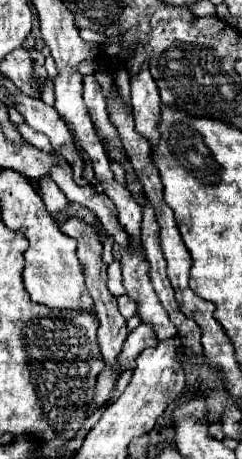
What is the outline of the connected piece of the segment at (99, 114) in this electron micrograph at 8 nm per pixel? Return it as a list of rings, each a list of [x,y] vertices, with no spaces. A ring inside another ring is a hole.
[[[85,75],[83,77],[83,101],[91,113],[93,125],[97,127],[99,135],[107,139],[111,145],[121,147],[121,139],[117,137],[117,129],[109,121],[109,113],[105,107],[105,97],[101,91],[101,85],[97,83],[95,75]]]

